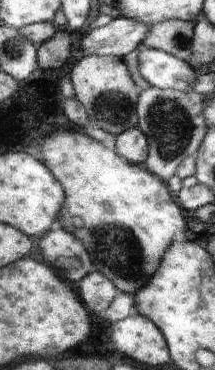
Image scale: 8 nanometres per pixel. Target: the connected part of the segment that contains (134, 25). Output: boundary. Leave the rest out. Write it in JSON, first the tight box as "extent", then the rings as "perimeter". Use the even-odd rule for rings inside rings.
{"extent":[82,16,151,58],"perimeter":[[[124,16],[114,18],[104,28],[92,30],[82,40],[82,48],[88,54],[112,54],[115,58],[122,58],[141,46],[149,36],[151,26]]]}

